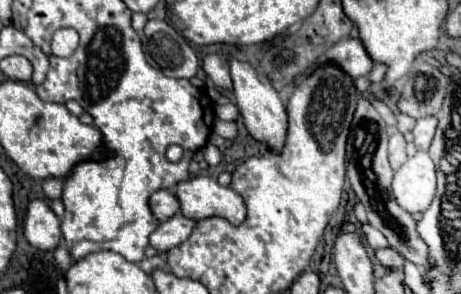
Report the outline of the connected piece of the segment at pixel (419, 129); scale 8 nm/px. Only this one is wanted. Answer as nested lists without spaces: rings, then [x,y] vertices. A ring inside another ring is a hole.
[[[433,116],[417,120],[417,124],[413,128],[413,136],[415,136],[413,144],[417,150],[429,150],[431,140],[435,136],[435,128],[437,128],[437,118],[433,118]]]

